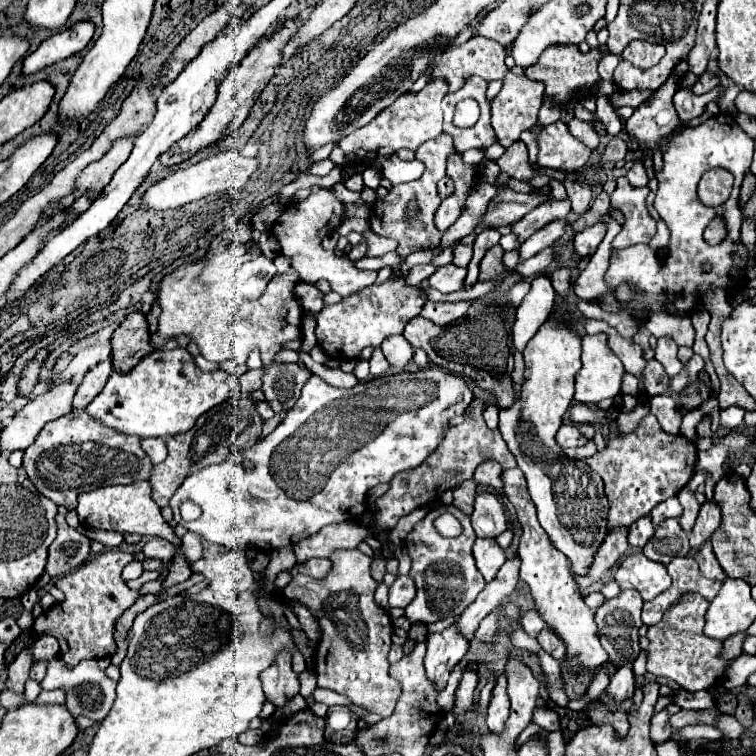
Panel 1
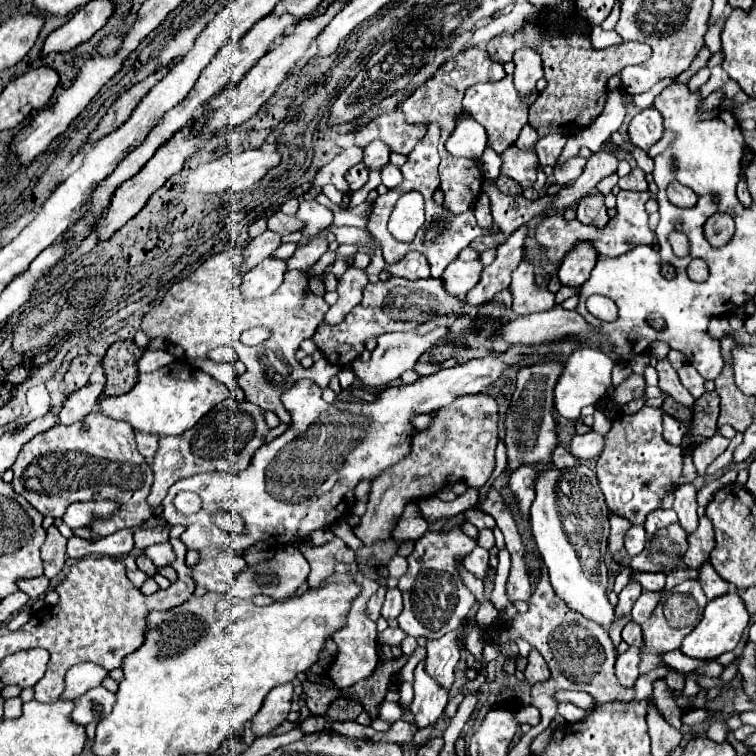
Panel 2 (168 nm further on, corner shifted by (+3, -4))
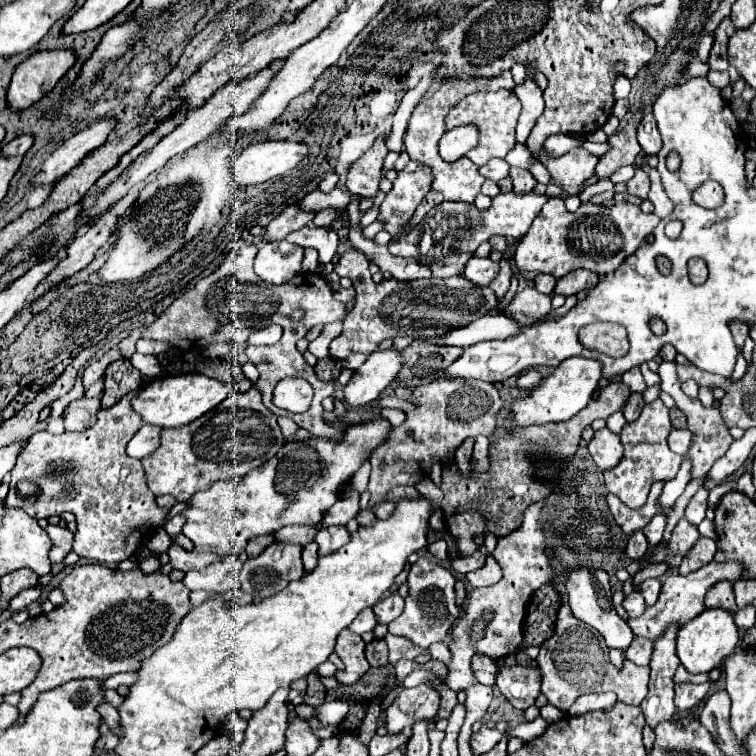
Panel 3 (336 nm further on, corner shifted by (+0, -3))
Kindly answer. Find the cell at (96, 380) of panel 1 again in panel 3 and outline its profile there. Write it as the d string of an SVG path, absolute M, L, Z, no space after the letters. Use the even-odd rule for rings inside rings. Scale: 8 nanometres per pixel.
M83 397L69 405L65 413L65 429L67 431L83 431L95 423L95 415L101 409L99 397Z

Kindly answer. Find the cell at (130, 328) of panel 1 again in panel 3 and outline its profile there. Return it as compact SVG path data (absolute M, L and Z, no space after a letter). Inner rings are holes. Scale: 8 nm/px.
M129 359L113 361L105 373L105 393L101 399L101 407L103 409L113 407L121 397L139 389L139 385L141 385L141 373L131 365Z

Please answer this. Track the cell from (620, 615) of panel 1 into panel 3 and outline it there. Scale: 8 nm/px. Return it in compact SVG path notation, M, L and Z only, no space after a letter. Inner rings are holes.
M651 563L647 567L643 567L635 577L633 577L633 587L639 587L645 579L649 577L661 577L663 573L667 571L667 565L665 563Z

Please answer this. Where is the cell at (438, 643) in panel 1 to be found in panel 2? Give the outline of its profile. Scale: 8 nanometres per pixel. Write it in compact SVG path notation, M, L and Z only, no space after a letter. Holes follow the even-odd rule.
M418 666L414 676L414 700L410 704L410 712L414 714L414 726L422 730L438 722L446 708L448 692L440 690L440 686L436 686L436 682L424 674L424 666Z

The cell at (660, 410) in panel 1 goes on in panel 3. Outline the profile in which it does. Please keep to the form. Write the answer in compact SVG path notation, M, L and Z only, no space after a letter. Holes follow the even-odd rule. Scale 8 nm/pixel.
M673 429L669 433L669 447L671 447L671 451L685 455L691 447L691 431L689 429Z

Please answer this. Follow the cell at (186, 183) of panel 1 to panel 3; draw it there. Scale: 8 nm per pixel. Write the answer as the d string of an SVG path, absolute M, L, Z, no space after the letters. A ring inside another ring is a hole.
M299 141L253 143L233 157L233 177L237 185L257 185L293 169L307 155L307 145Z

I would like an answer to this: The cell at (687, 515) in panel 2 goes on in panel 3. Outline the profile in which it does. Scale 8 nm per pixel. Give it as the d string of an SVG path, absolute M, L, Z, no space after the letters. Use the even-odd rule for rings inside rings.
M701 487L689 501L689 505L685 507L685 519L691 521L693 525L699 525L705 519L705 511L707 511L707 495L709 491L705 487Z

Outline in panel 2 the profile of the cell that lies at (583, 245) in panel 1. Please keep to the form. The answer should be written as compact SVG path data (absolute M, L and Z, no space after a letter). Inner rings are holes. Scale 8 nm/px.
M582 242L580 246L576 246L576 250L570 250L562 266L558 268L556 276L562 286L580 288L588 280L594 264L596 264L596 252L592 250L592 244Z

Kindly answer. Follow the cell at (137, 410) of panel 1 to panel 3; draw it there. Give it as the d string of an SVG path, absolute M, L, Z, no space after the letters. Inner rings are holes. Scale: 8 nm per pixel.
M191 371L191 373L155 377L147 381L147 385L143 385L143 389L131 399L131 407L135 409L135 413L139 413L139 417L145 423L157 425L161 429L173 429L173 427L185 427L193 423L203 413L217 407L229 395L231 395L231 389L225 383L211 379L203 373Z

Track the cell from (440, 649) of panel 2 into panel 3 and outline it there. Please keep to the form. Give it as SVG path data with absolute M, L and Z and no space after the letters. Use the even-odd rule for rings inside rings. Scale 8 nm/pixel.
M425 681L419 687L402 691L387 707L387 731L401 733L403 727L413 725L419 719L433 719L441 701L437 687L439 685Z

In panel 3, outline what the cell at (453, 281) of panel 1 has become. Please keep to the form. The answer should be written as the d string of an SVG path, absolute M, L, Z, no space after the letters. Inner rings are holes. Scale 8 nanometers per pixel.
M471 257L465 265L465 271L463 271L463 277L479 287L487 287L495 275L499 271L499 265L493 263L491 259L479 259L479 257Z

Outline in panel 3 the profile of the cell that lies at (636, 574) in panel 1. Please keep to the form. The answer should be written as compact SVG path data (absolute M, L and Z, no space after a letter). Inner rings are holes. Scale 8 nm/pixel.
M647 579L647 581L643 581L643 583L641 583L639 591L643 593L643 597L645 597L647 605L653 605L653 603L657 601L659 593L661 593L661 581L659 581L659 579Z

